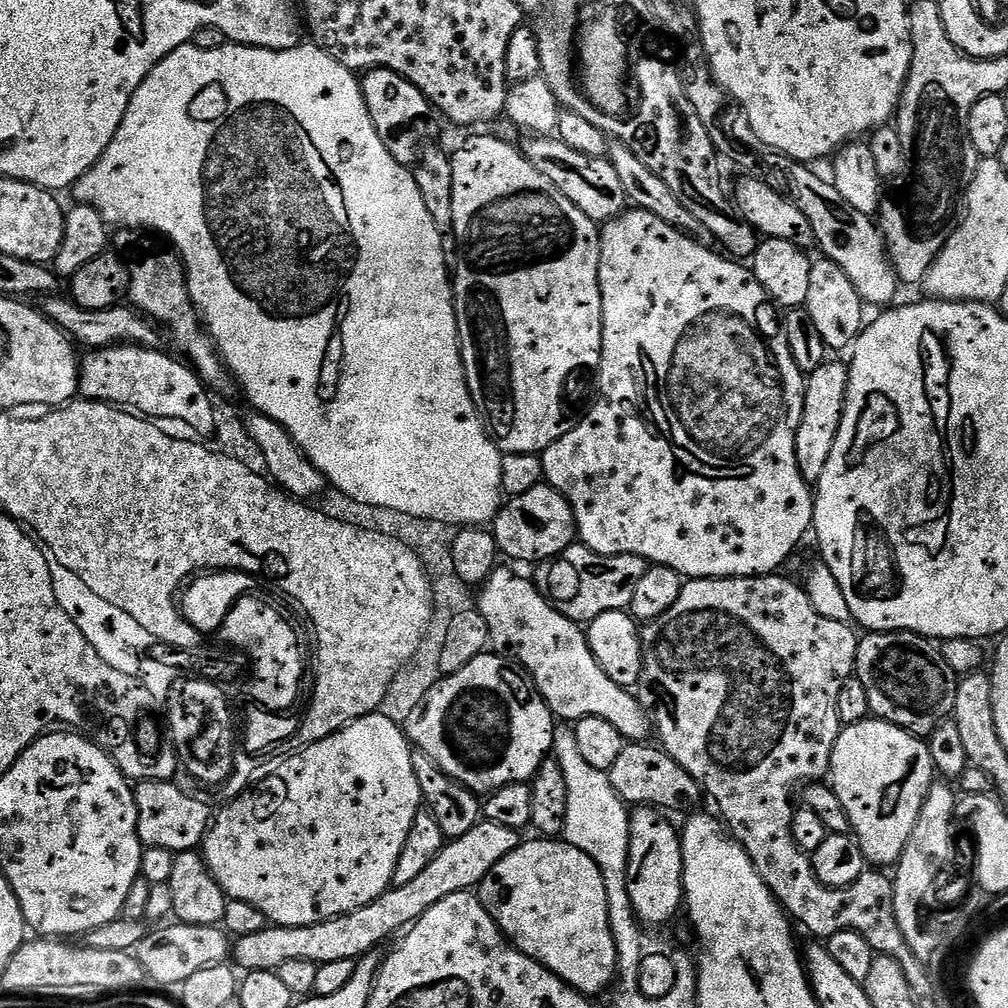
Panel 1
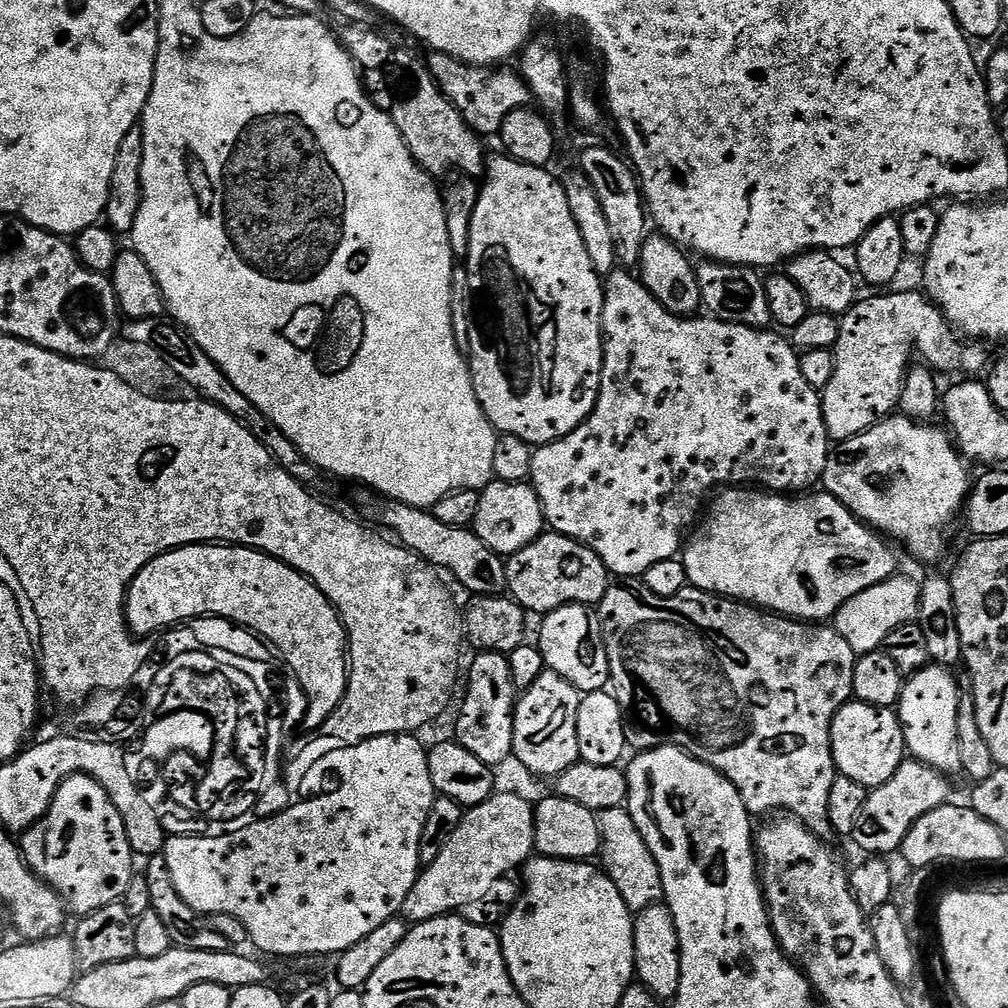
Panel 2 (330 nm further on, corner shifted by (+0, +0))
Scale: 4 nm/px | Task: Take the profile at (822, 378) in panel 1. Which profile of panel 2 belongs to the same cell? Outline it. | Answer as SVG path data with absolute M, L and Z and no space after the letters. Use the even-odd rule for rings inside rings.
M923 291L872 295L876 296L857 299L855 306L839 317L834 378L823 388L820 402L826 430L836 442L862 434L897 411L912 348L920 351L919 359L932 370L948 372L960 367L964 374L976 374L984 360L983 347L963 348L952 341L948 321Z

